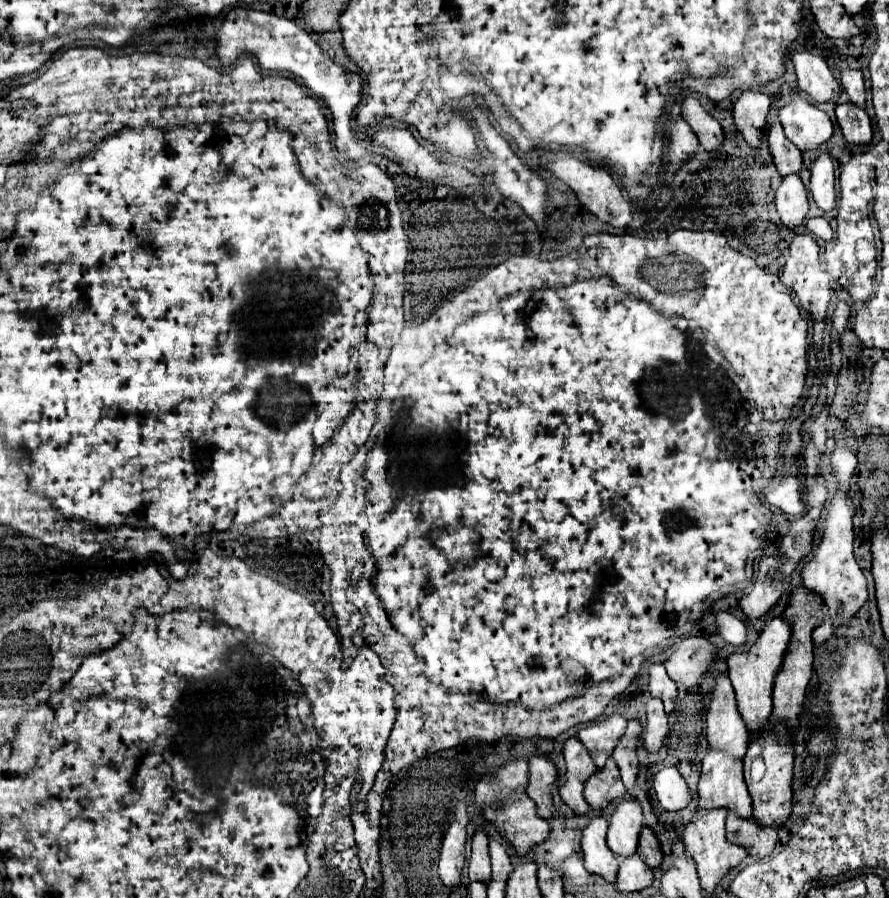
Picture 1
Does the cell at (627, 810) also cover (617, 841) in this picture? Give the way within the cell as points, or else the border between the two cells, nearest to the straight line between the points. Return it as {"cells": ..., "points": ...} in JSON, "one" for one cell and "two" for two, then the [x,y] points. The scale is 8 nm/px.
{"cells":"one","points":[[625,826]]}

